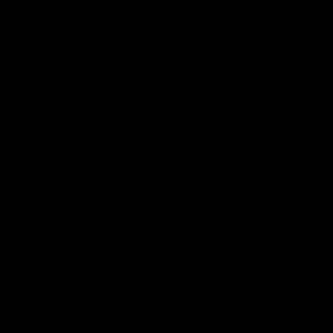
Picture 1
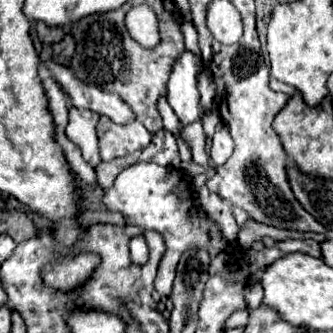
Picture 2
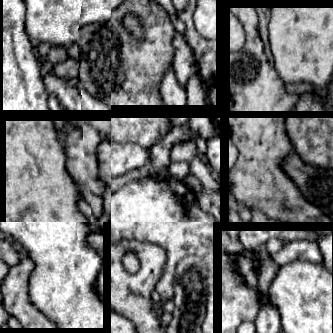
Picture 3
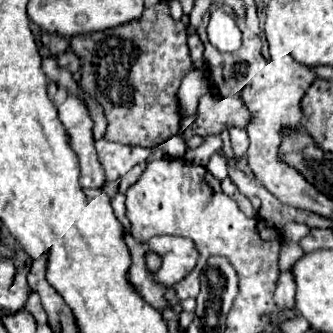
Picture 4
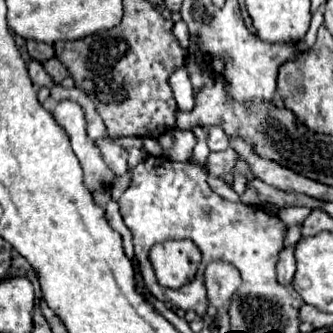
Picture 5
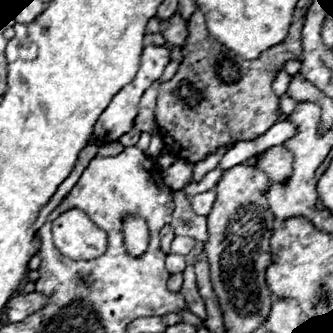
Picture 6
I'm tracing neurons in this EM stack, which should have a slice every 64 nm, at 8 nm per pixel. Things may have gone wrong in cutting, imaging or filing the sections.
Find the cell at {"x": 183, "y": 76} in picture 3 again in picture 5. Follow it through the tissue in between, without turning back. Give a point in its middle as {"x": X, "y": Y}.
{"x": 181, "y": 82}

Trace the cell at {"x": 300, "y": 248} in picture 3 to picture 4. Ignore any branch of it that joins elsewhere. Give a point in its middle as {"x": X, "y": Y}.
{"x": 318, "y": 239}

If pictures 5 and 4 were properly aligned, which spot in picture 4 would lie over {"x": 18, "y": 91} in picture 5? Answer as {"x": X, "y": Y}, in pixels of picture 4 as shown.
{"x": 30, "y": 78}

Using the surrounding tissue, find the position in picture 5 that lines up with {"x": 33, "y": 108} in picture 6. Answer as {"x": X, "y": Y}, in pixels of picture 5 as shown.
{"x": 44, "y": 235}

